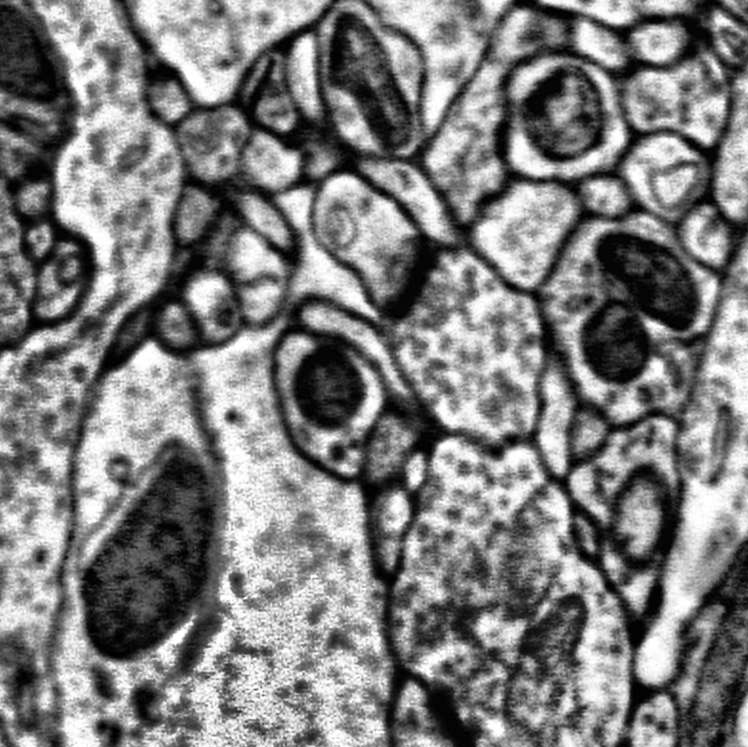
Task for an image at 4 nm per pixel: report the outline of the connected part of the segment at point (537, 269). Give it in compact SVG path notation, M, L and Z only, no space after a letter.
M560 182L516 183L520 184L493 199L493 204L488 204L480 212L471 229L472 240L476 243L474 248L478 255L506 281L509 288L536 294L543 289L565 244L581 223L582 204L577 193Z

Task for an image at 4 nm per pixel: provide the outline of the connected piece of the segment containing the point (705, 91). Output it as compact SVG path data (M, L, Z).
M703 50L697 56L691 54L685 55L683 58L676 61L671 68L649 68L641 67L641 72L636 72L628 80L628 85L623 85L622 88L622 103L624 106L624 117L628 120L629 129L633 133L639 134L641 137L656 135L659 132L672 132L675 135L680 135L682 139L686 139L689 143L696 145L701 150L715 150L720 147L720 139L724 136L724 131L728 129L728 119L732 113L732 94L730 91L730 70L724 63L715 56L710 50Z

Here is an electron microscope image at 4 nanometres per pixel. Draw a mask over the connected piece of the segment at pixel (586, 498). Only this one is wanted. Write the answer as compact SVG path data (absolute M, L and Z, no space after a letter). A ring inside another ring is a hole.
M650 418L642 420L642 426L634 424L634 430L620 426L609 435L606 446L595 456L577 463L568 473L566 491L572 503L596 520L604 532L609 532L620 543L620 548L632 560L648 560L660 548L664 540L664 527L668 524L668 500L675 501L682 492L682 457L678 451L680 432L664 432L650 428Z

